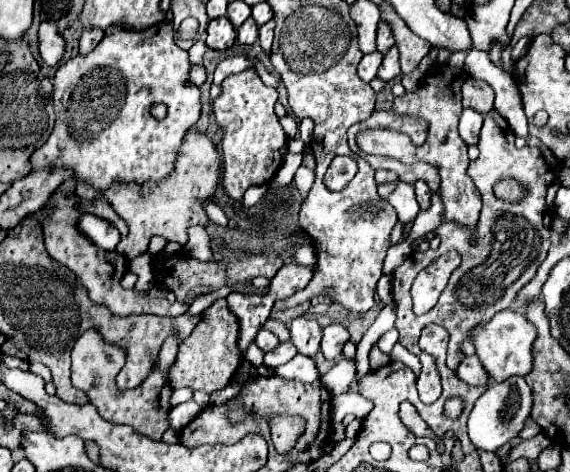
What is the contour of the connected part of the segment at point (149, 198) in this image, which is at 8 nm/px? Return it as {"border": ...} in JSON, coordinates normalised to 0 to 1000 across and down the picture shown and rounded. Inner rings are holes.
{"border":[[[333,273],[326,286],[316,333],[309,341],[309,354],[298,375],[291,375],[281,388],[260,388],[253,396],[239,388],[200,388],[189,405],[175,409],[161,400],[151,388],[133,388],[133,413],[140,422],[165,422],[165,417],[186,417],[200,447],[221,468],[225,498],[211,506],[204,536],[211,536],[221,549],[235,549],[260,528],[260,511],[267,498],[281,498],[295,511],[312,511],[323,519],[326,511],[326,485],[330,477],[365,477],[365,460],[351,434],[347,422],[368,422],[375,413],[375,400],[386,379],[386,333],[372,307],[372,299],[361,286],[351,286]]]}

